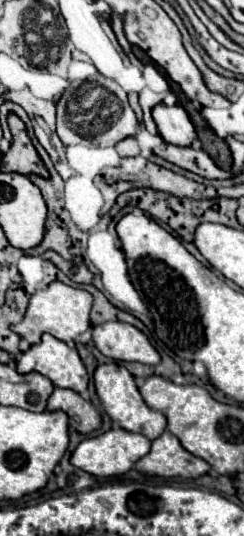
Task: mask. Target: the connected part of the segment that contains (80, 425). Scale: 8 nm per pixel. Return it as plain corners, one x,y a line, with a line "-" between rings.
54,388
52,396
48,398
46,410
62,410
70,418
70,426
82,434
90,434
96,428
100,428
102,420
96,408
84,400
78,392
66,390
66,388

